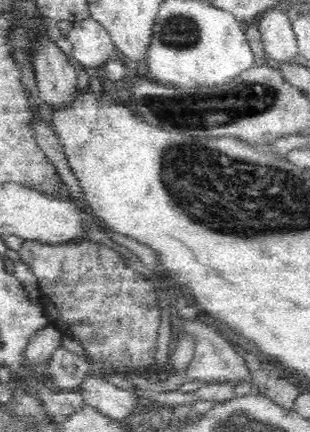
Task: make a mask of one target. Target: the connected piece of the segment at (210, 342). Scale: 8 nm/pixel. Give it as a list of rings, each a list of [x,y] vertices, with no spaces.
[[[193,318],[193,320],[185,320],[185,322],[178,322],[182,324],[183,334],[186,334],[195,341],[194,358],[187,368],[186,380],[203,380],[206,382],[221,382],[221,383],[243,383],[250,382],[250,370],[245,364],[244,357],[237,354],[231,346],[231,342],[227,342],[221,336],[220,325],[217,323],[207,323]]]

